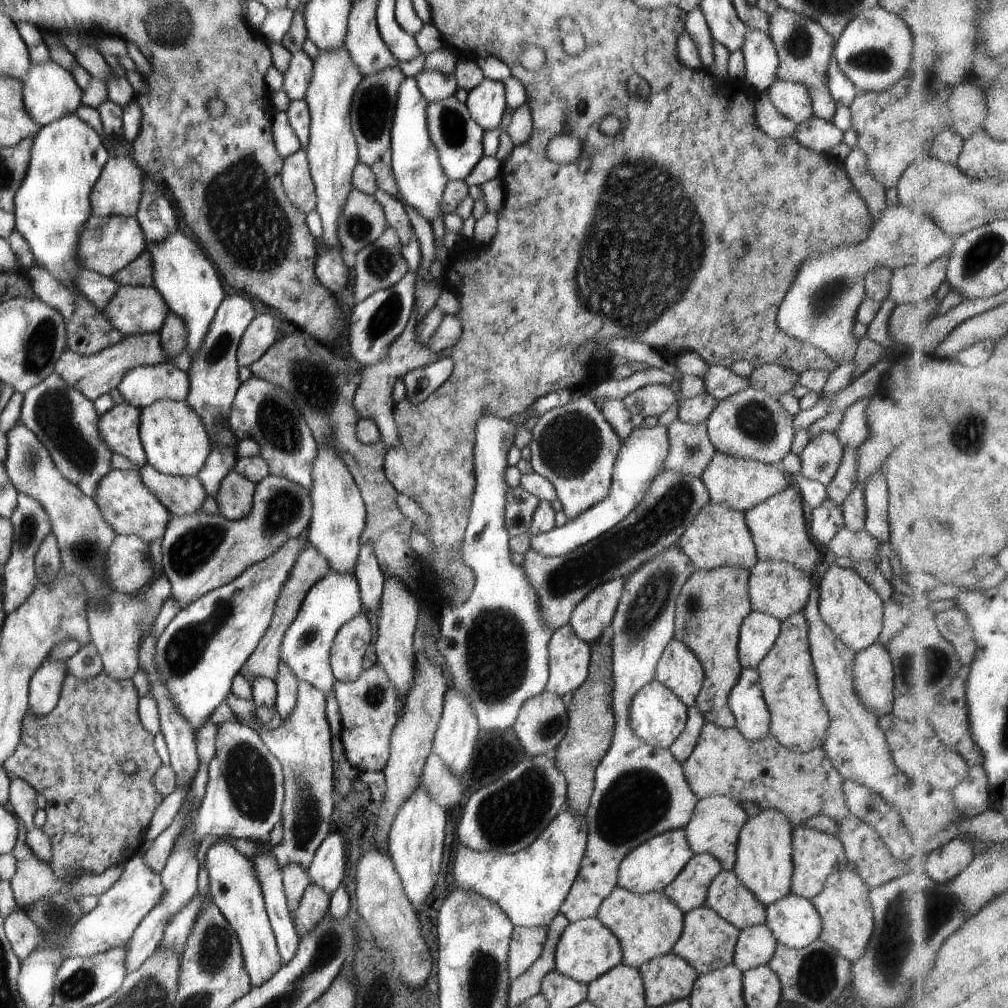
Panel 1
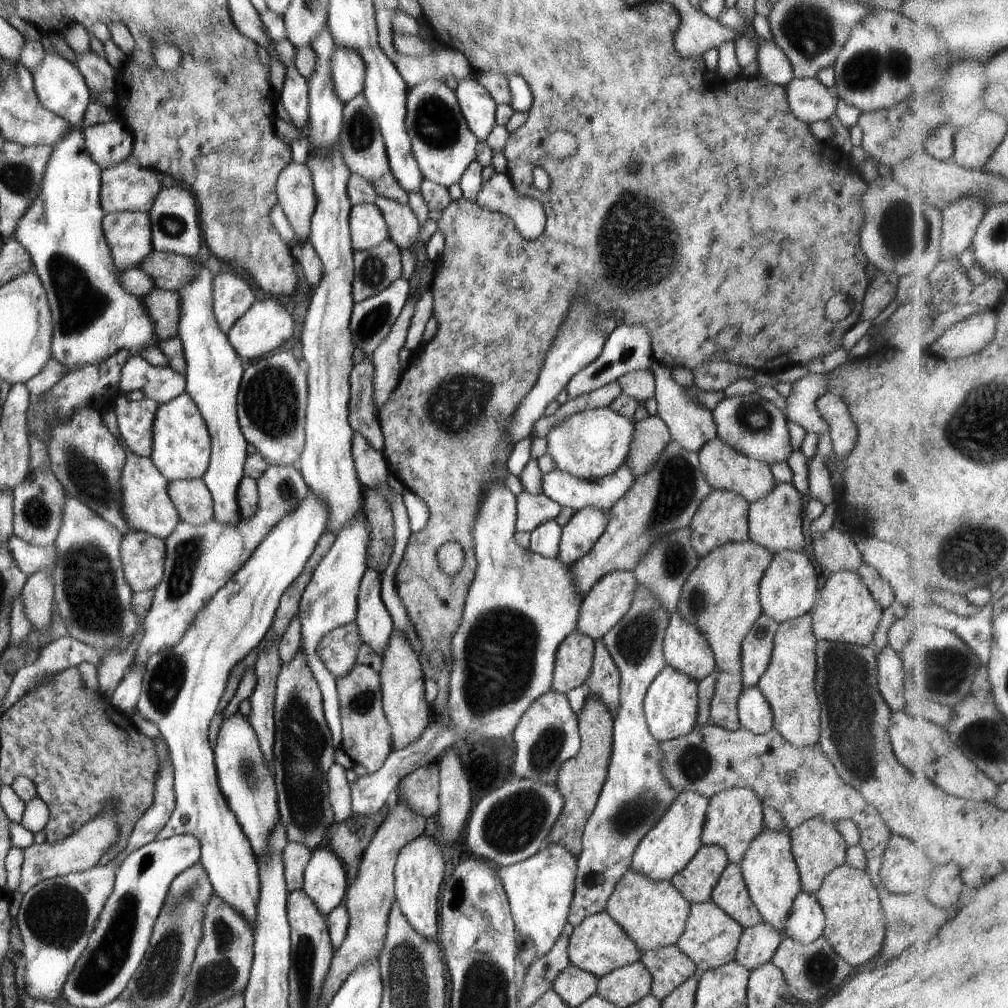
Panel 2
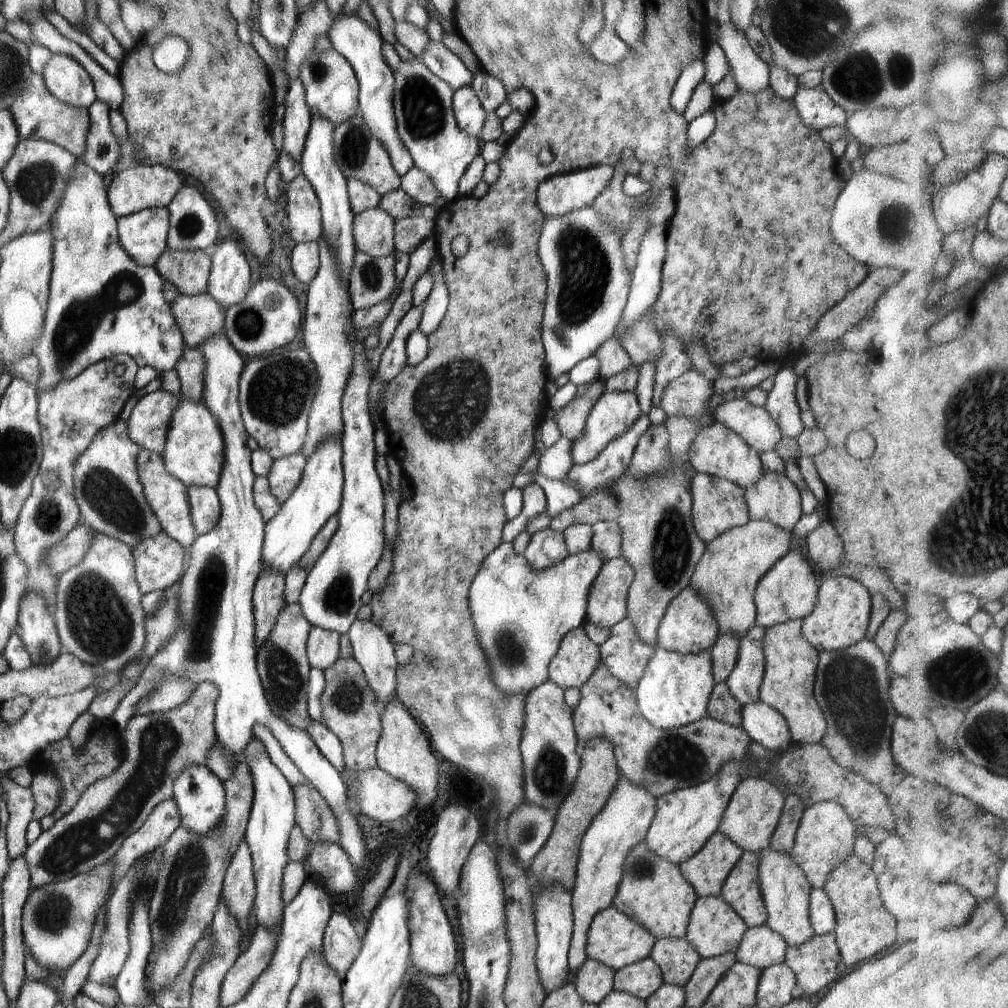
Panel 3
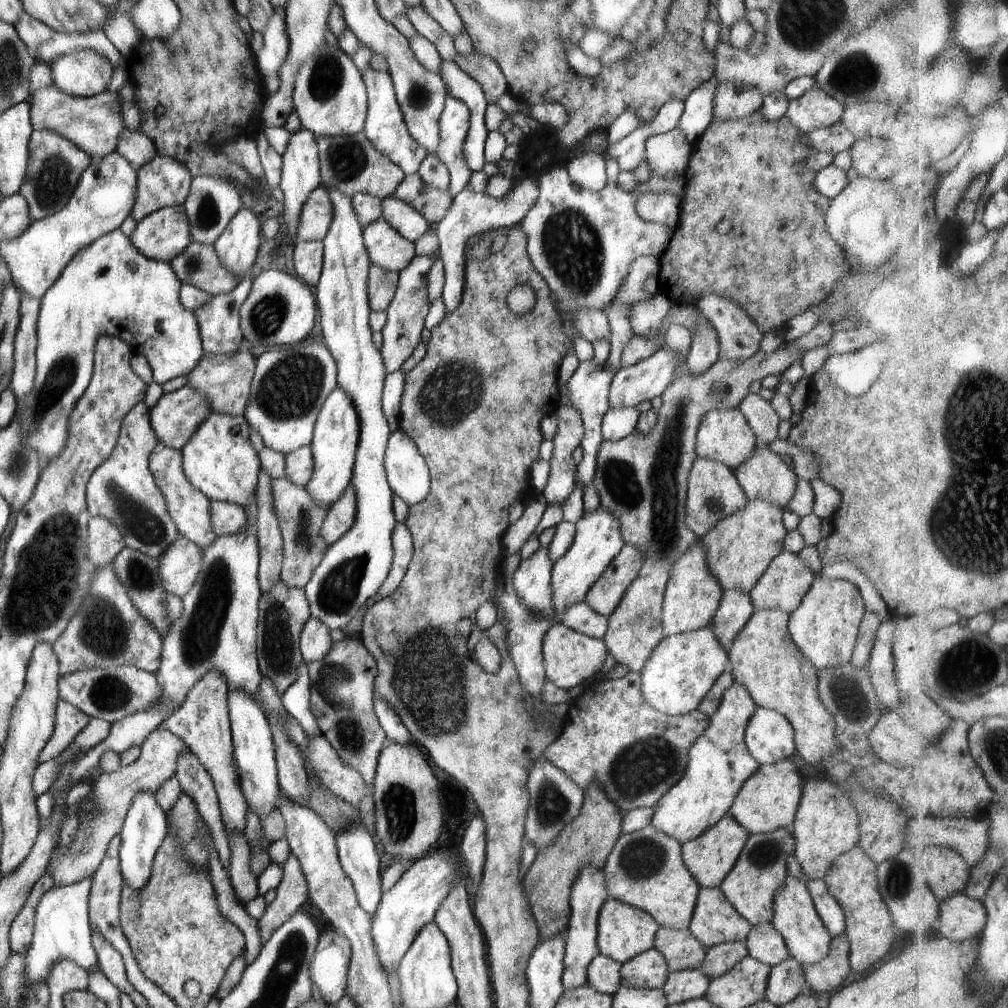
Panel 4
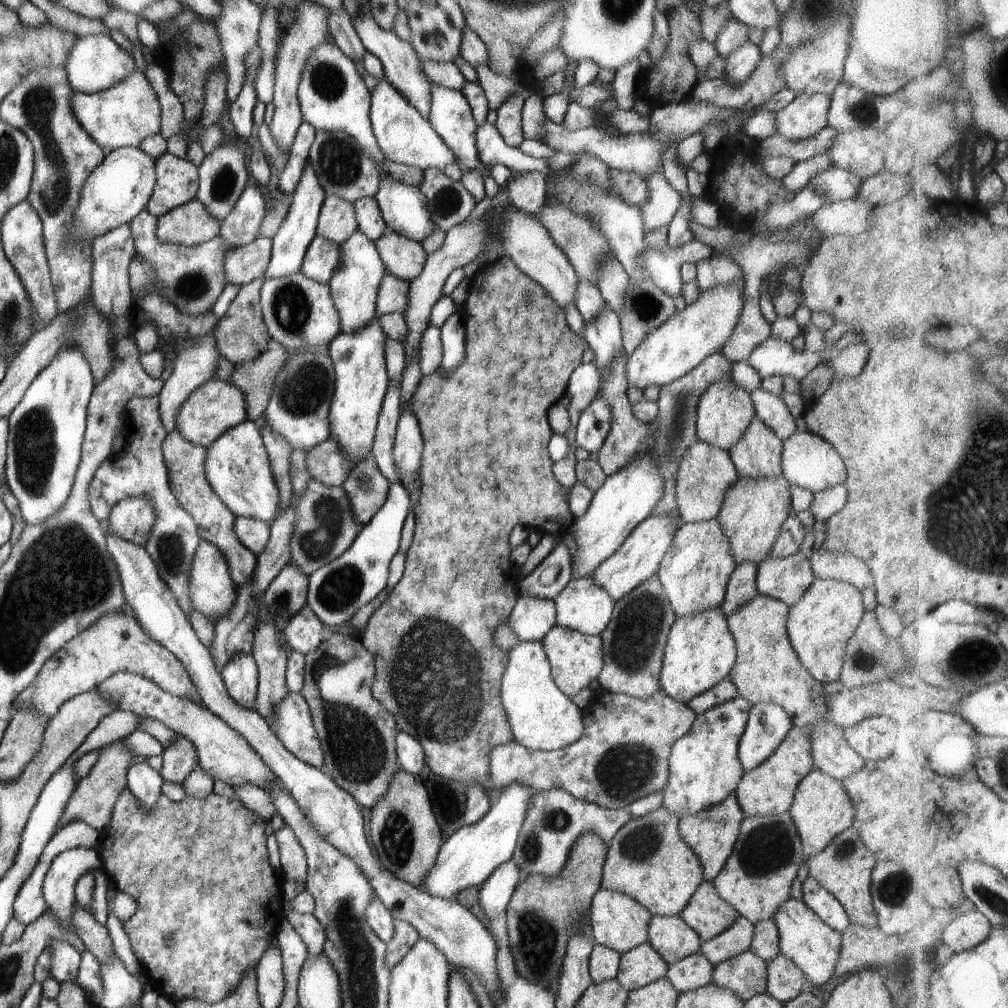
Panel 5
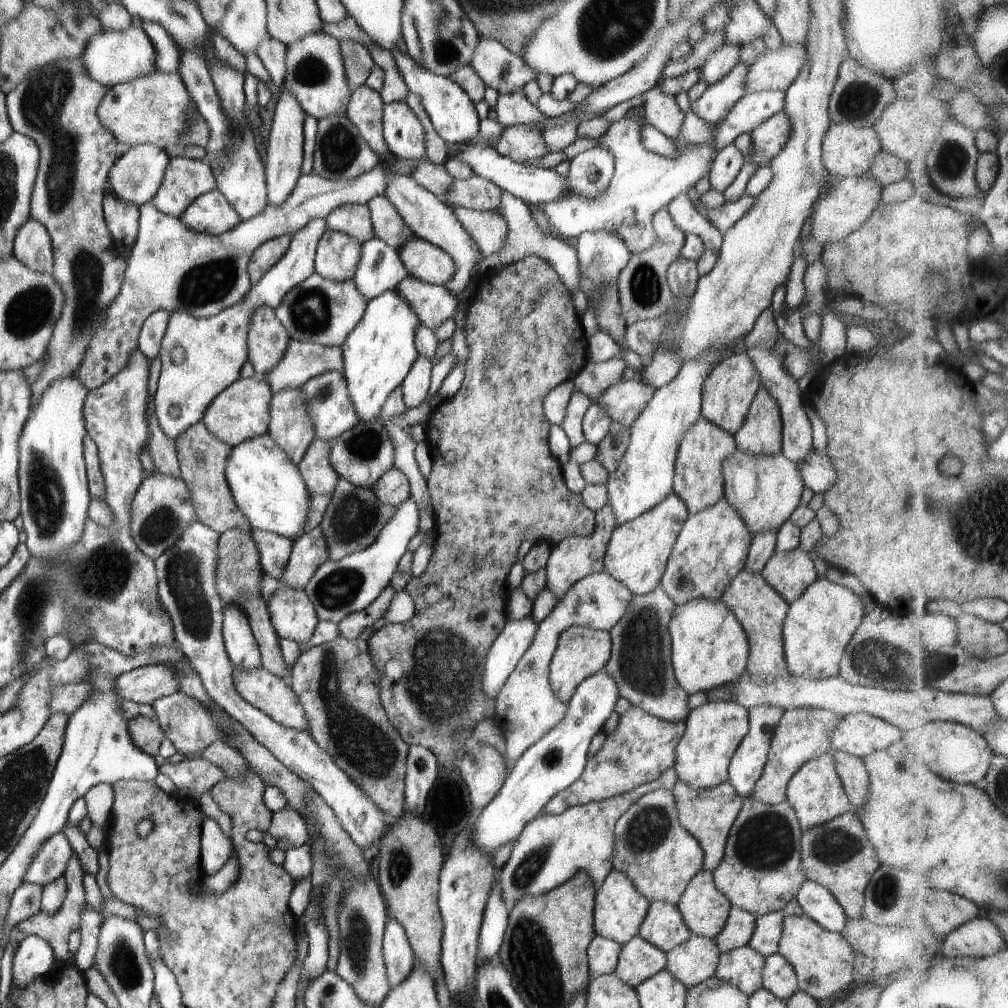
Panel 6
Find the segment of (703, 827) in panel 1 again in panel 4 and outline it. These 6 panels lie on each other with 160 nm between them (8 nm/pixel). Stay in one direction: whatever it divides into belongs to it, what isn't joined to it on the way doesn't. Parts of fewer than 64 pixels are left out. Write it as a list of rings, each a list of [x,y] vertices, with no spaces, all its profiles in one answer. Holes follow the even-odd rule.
[[[784,758],[775,764],[759,765],[758,770],[740,788],[727,814],[730,814],[749,834],[772,832],[778,828],[790,829],[805,785],[802,771],[803,768],[791,761],[791,758]]]

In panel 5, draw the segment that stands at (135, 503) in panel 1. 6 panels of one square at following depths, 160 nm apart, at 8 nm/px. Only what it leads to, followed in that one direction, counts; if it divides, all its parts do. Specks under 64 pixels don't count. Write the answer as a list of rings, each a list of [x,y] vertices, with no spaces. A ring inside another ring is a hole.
[[[180,432],[168,433],[168,437],[164,440],[164,462],[170,474],[170,488],[176,498],[176,501],[198,524],[198,534],[200,539],[210,542],[212,546],[216,546],[224,557],[230,576],[237,586],[244,586],[249,583],[254,576],[257,560],[251,557],[248,548],[244,546],[234,532],[234,518],[230,508],[224,506],[224,502],[218,498],[218,494],[214,494],[214,490],[210,488],[210,484],[204,478],[204,458],[206,458],[206,447],[198,446],[188,442],[188,438],[184,438]]]

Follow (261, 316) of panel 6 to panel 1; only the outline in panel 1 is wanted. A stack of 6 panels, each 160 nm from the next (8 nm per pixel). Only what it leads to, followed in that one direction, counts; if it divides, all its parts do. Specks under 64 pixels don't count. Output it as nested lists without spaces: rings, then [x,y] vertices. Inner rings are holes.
[[[121,286],[103,314],[126,337],[160,332],[170,312],[166,300],[153,287]]]

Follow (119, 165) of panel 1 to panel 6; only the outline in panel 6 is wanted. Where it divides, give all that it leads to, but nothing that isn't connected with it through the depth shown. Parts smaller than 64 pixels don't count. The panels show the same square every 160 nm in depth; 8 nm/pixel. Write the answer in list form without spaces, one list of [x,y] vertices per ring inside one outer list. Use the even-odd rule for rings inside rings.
[[[172,157],[156,196],[151,200],[165,215],[176,218],[186,212],[193,200],[217,188],[209,160]]]

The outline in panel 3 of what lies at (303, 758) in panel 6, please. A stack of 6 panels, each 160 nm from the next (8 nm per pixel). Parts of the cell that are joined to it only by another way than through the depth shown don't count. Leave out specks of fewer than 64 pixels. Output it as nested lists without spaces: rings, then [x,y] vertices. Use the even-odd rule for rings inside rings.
[[[119,419],[100,430],[88,450],[84,450],[84,454],[80,454],[74,462],[74,498],[82,514],[82,522],[126,544],[131,550],[136,548],[140,540],[162,533],[156,514],[150,510],[144,498],[136,469],[136,460],[141,450],[128,436],[128,422]]]

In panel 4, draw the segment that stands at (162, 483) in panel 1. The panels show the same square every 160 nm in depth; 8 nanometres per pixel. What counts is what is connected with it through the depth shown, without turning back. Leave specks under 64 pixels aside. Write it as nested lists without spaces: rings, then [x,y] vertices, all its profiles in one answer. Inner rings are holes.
[[[210,499],[210,524],[216,536],[228,536],[244,530],[248,526],[248,516],[236,504]]]

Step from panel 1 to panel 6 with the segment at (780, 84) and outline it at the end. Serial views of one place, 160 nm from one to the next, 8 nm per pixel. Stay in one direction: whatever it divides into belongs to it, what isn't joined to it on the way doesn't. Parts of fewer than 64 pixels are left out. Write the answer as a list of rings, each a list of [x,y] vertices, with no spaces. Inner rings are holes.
[[[780,111],[763,122],[751,132],[754,152],[746,162],[752,161],[759,167],[770,165],[771,160],[786,146],[791,128],[792,123],[786,111]]]

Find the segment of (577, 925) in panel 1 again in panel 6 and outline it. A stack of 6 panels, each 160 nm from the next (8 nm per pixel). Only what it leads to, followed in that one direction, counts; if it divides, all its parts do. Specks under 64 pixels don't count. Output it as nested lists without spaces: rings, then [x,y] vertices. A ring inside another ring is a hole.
[[[613,868],[596,890],[593,908],[595,934],[624,945],[639,934],[640,925],[647,915],[650,903],[636,890],[625,874]]]

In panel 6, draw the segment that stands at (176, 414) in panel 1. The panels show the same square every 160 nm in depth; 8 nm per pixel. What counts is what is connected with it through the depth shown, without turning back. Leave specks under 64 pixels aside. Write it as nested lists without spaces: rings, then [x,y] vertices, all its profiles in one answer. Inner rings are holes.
[[[268,433],[231,447],[225,462],[230,494],[252,528],[296,539],[302,536],[309,504],[308,491],[298,467]]]

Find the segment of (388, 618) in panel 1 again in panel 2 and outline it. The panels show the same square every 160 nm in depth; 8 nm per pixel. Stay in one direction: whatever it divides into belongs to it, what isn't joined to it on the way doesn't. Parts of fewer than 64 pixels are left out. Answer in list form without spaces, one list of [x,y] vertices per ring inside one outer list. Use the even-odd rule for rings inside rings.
[[[392,630],[390,642],[380,657],[379,674],[383,712],[387,716],[393,735],[393,751],[407,746],[418,738],[433,720],[431,704],[425,698],[425,674],[418,655],[408,644],[406,636]]]

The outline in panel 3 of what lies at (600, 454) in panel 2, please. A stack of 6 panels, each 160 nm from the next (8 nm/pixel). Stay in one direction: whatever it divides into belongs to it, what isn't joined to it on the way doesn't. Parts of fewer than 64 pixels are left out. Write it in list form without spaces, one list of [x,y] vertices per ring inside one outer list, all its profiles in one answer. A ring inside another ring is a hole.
[[[624,390],[622,392],[605,391],[598,398],[598,401],[592,406],[592,410],[588,414],[586,426],[584,426],[584,434],[578,440],[572,441],[570,454],[572,454],[574,465],[584,465],[588,462],[593,462],[612,440],[616,440],[618,436],[626,434],[636,424],[638,416],[640,416],[637,400],[636,390],[634,392],[624,392]]]

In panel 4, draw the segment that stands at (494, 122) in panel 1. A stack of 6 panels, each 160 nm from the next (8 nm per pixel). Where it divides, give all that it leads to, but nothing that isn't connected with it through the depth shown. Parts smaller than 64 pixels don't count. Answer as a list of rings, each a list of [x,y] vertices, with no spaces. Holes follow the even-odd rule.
[[[448,95],[438,122],[440,142],[434,155],[450,172],[451,182],[447,190],[452,198],[465,190],[470,176],[474,174],[464,162],[464,140],[469,130],[469,119],[470,112],[466,104]]]

